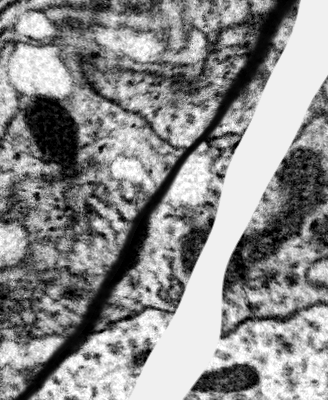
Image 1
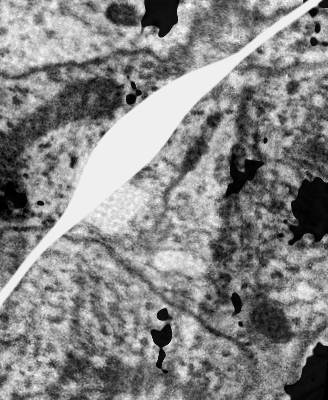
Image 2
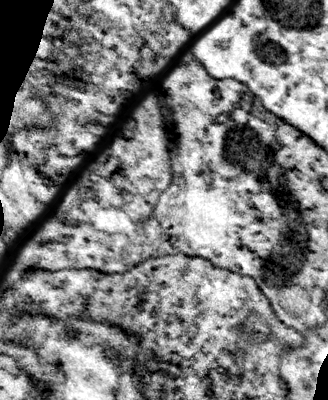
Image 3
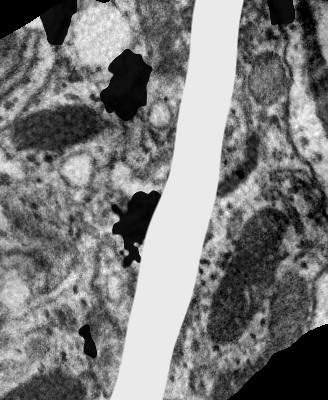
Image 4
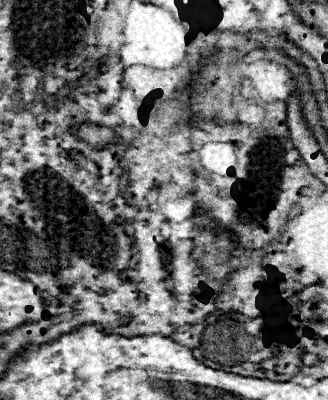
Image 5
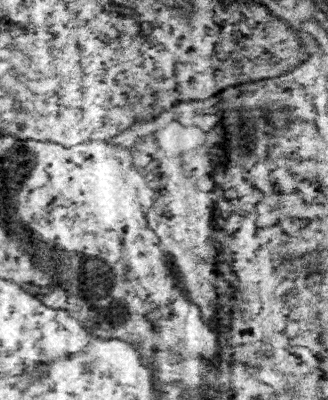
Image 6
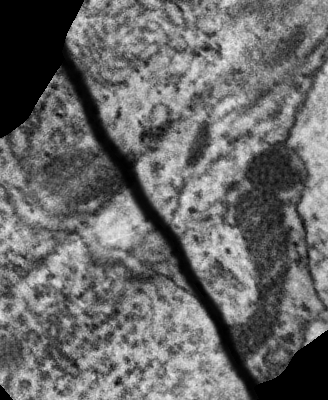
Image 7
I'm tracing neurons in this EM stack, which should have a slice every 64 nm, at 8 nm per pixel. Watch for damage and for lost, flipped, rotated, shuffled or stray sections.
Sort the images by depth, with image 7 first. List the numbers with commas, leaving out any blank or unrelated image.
7, 6, 2, 3, 1, 4, 5

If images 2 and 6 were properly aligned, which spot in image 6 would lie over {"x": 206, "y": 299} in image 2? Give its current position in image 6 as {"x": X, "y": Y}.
{"x": 214, "y": 120}

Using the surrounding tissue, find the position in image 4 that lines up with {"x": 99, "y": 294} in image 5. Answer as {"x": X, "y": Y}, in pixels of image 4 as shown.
{"x": 296, "y": 213}

